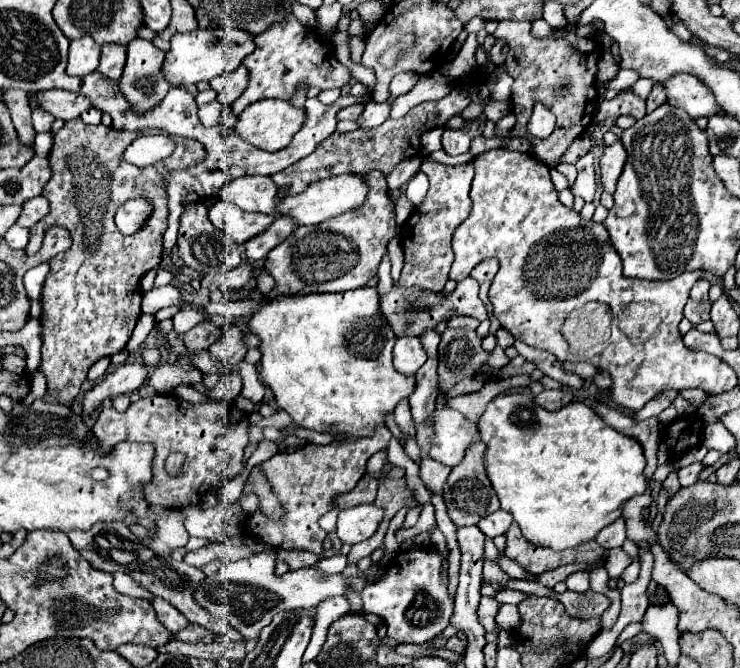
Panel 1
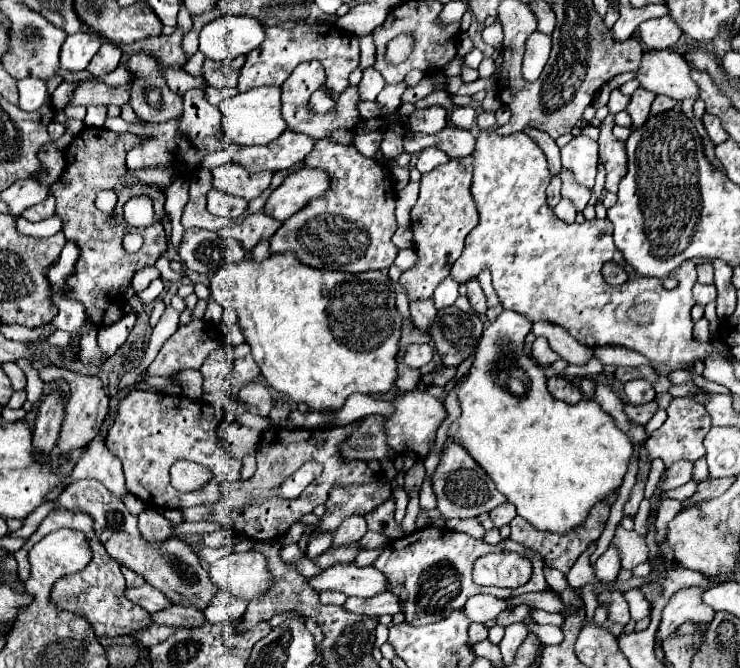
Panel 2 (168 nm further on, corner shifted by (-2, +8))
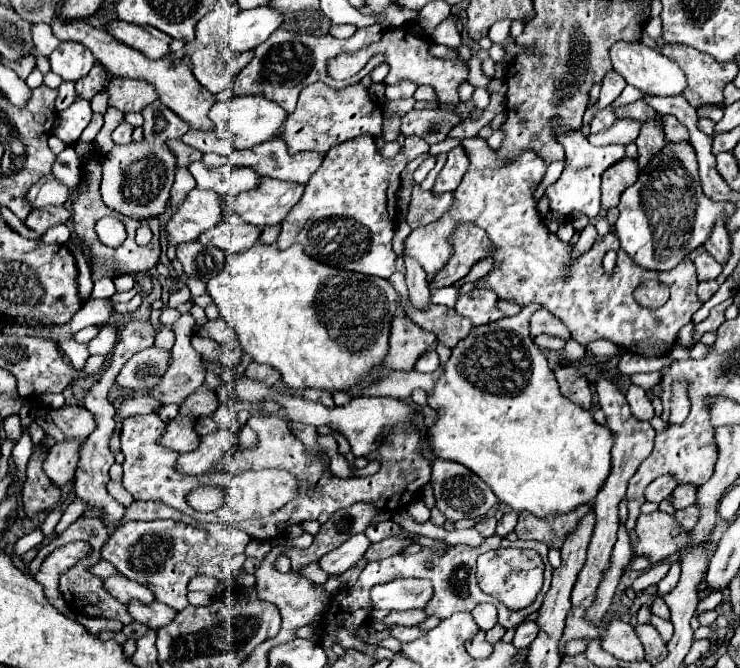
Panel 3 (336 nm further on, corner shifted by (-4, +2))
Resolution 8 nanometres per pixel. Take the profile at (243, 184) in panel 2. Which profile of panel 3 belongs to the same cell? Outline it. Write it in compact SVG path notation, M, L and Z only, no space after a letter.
M192 162L188 170L196 180L196 188L212 190L218 192L220 196L248 192L260 184L260 176L252 168L236 166L230 162L220 168L208 168L202 162Z

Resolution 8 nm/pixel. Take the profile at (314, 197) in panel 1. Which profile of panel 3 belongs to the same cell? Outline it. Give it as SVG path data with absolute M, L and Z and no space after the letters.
M262 178L260 186L250 192L226 196L228 212L238 214L244 222L254 226L276 226L302 198L304 186L298 182L280 182L276 178Z

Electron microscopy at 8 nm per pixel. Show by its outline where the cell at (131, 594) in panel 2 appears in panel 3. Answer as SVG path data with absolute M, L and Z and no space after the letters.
M110 576L110 578L104 580L104 586L122 604L128 604L132 600L138 600L138 602L144 602L144 604L152 604L156 600L154 594L146 586L136 584L132 580L124 578L124 576Z

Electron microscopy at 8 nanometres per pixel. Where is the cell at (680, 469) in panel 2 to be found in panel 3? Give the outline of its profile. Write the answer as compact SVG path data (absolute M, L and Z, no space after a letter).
M664 474L660 478L656 478L648 488L646 488L646 500L648 502L662 502L668 496L672 496L674 488L678 486L676 478L672 478L670 474Z

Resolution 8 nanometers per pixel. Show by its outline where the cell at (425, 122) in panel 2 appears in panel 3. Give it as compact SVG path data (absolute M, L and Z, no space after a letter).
M368 134L332 146L324 154L320 170L308 180L304 196L284 218L278 248L286 250L296 242L308 256L328 266L390 278L396 272L398 256L392 250L396 214L388 212L388 196L400 188L400 172L412 160L410 156L422 156L428 150L428 142L420 136L406 136L404 148L394 158L380 156Z

